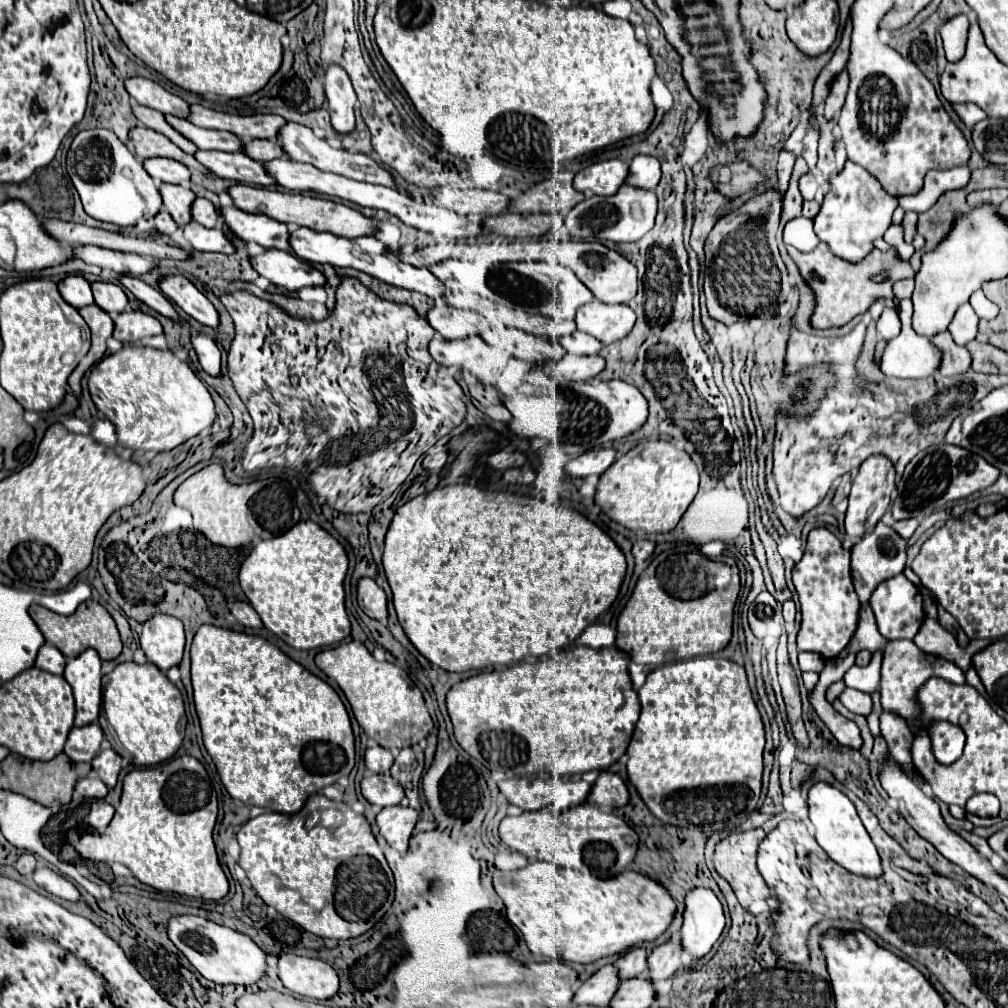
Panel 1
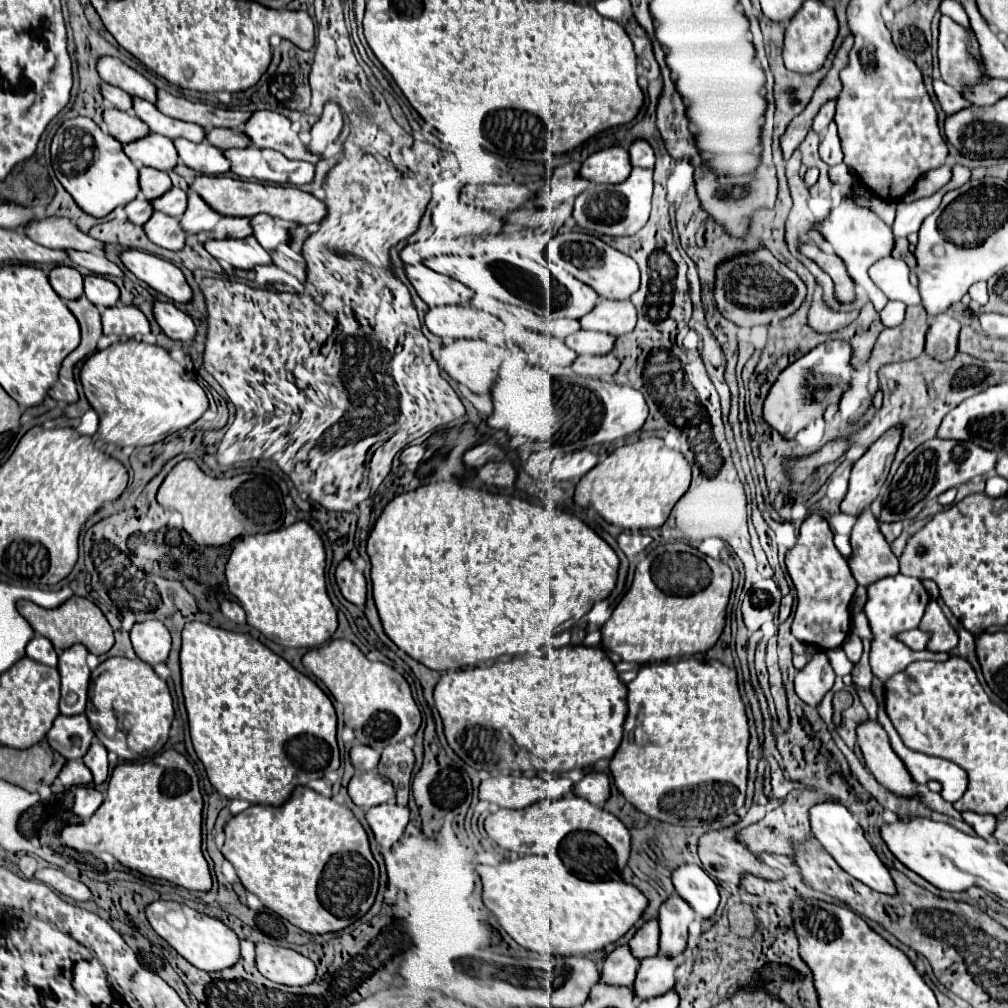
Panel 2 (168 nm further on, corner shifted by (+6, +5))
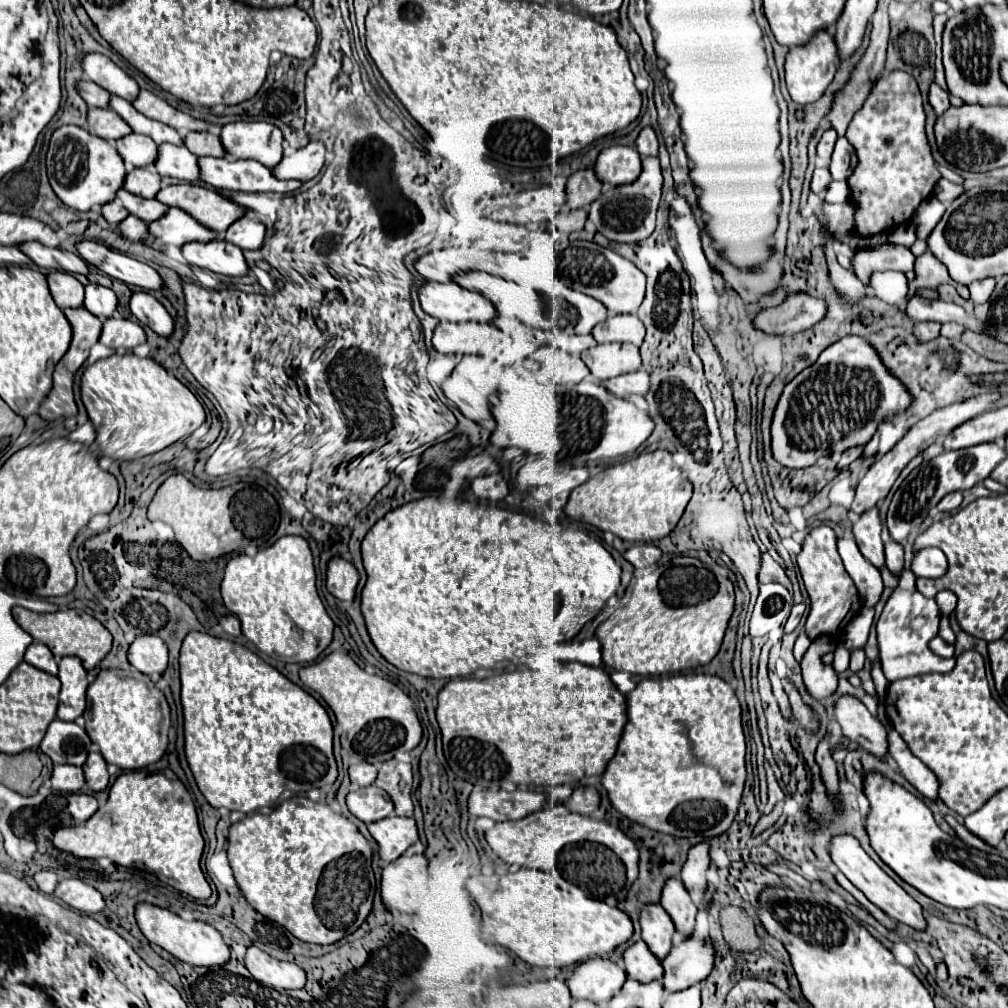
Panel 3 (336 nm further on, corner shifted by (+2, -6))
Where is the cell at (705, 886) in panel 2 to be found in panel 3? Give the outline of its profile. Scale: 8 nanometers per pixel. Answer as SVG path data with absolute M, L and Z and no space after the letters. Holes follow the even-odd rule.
M699 842L689 848L687 862L679 874L687 890L693 890L693 888L705 890L707 888L705 872L709 870L709 864L711 864L711 858L709 858L709 844L707 842Z

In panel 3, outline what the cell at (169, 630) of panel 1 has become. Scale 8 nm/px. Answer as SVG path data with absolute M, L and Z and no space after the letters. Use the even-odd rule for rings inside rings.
M143 634L133 640L127 652L129 662L143 674L151 676L153 672L163 672L167 668L167 646L155 634Z

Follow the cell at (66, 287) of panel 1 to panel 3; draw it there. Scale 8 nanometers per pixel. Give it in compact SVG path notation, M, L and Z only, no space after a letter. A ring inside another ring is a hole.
M51 272L47 280L51 296L61 310L77 308L83 304L83 284L75 276L65 272Z

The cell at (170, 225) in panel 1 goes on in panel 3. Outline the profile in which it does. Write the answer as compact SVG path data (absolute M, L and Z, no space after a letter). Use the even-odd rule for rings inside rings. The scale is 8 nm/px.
M113 202L113 204L105 204L105 206L101 206L101 210L99 210L101 214L103 214L103 218L109 222L109 226L111 228L115 228L125 216L129 216L129 212L119 204L119 202Z

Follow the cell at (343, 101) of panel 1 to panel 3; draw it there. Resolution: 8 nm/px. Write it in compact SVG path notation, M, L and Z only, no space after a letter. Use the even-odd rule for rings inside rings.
M309 142L293 154L285 154L281 164L273 166L273 176L279 180L301 180L307 182L319 174L325 164L325 146L321 142Z

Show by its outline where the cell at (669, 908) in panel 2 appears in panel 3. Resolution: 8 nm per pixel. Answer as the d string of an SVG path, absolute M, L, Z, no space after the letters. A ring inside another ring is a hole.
M669 878L665 882L661 906L667 910L667 914L677 924L677 932L681 932L683 936L693 934L697 908L693 904L689 892L685 890L685 884L681 884L681 878Z

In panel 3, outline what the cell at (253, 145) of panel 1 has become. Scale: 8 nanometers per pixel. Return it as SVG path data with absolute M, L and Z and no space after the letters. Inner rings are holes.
M211 130L205 132L189 132L185 136L185 146L195 156L225 156L225 150L219 142L219 136Z

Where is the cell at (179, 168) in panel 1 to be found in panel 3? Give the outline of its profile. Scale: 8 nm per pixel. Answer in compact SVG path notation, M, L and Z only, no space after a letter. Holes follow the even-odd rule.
M131 132L123 138L119 138L115 142L115 146L117 146L117 152L121 154L123 162L131 168L149 166L157 158L157 146L153 140L149 140L149 136L141 136L141 134Z

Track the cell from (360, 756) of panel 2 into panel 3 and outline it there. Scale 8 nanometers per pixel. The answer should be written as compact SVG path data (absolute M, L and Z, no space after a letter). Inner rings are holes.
M357 762L349 766L349 778L351 778L351 788L357 790L361 786L369 786L377 778L377 768L369 762Z

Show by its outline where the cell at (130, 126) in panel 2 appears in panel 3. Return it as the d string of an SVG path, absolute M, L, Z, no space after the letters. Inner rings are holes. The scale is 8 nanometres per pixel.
M91 108L87 112L87 130L107 142L115 142L119 136L133 132L129 124L109 108Z

